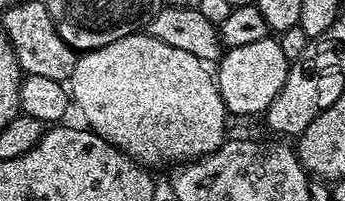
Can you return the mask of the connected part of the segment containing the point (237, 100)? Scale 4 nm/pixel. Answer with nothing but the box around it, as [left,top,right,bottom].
[216,35,291,117]

